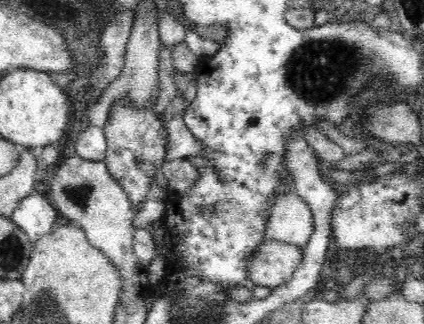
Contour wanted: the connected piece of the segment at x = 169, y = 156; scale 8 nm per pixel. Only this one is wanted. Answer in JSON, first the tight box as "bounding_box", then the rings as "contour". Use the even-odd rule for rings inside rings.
{"bounding_box":[164,112,204,163],"contour":[[[176,112],[166,124],[166,155],[164,163],[189,156],[204,156],[204,144],[198,142],[189,132],[183,120],[183,113]]]}

